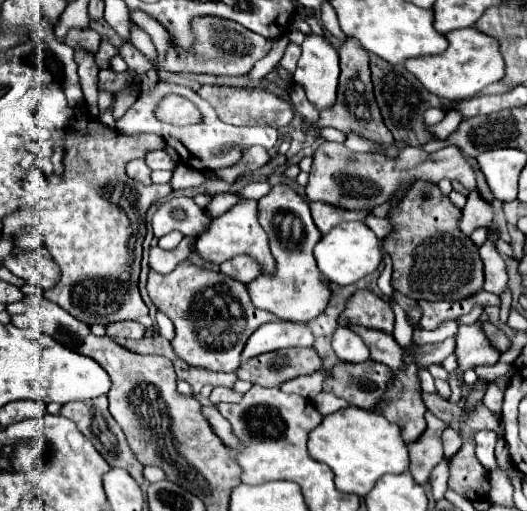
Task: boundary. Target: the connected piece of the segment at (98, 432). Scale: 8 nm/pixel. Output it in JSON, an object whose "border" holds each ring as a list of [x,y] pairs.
{"border":[[[106,397],[94,399],[94,401],[86,401],[86,403],[68,403],[68,405],[62,405],[62,411],[60,411],[60,413],[62,413],[66,419],[72,419],[72,421],[76,423],[76,427],[80,429],[80,433],[82,433],[88,441],[92,441],[92,445],[100,451],[100,455],[102,455],[112,467],[126,469],[138,483],[144,481],[144,477],[142,477],[142,463],[140,463],[138,459],[134,459],[134,453],[132,453],[132,449],[128,447],[122,429],[116,425],[114,417],[110,415]]]}

